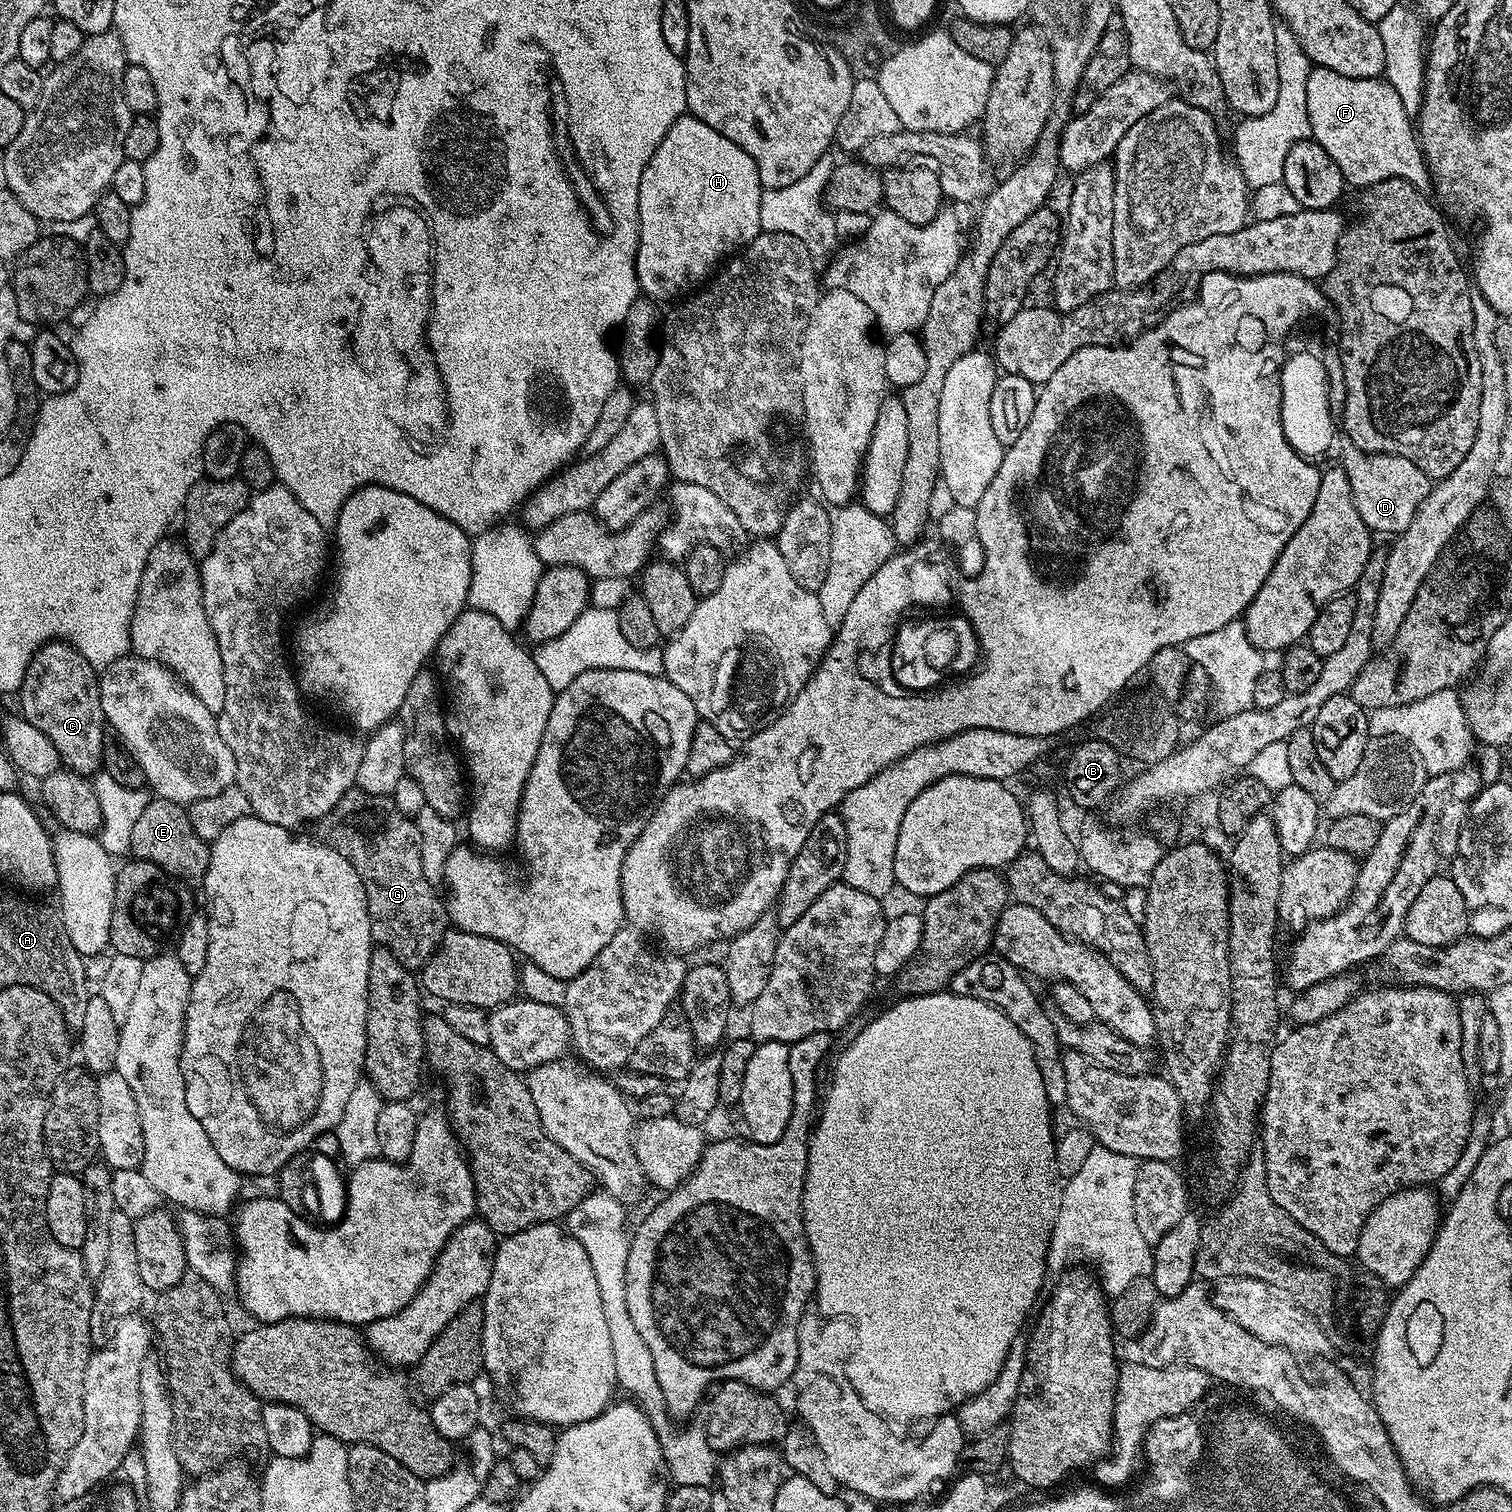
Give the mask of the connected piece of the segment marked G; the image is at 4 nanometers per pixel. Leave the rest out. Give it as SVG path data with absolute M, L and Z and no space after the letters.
M353 787L352 791L340 799L338 806L334 806L334 810L315 821L314 828L320 843L338 850L338 854L342 854L342 858L346 858L350 866L358 870L362 886L366 890L373 941L379 947L390 950L390 954L394 954L394 958L398 958L402 966L420 970L435 954L444 933L450 928L450 921L441 893L439 896L437 889L430 882L426 882L426 874L422 874L422 834L418 834L415 819L402 814L402 810L394 806L391 798L366 794L361 788Z

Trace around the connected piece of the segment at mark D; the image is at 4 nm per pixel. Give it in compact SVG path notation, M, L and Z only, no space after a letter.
M1349 447L1347 451L1342 467L1346 470L1346 478L1350 478L1354 506L1358 514L1362 514L1362 522L1366 522L1366 526L1374 534L1404 532L1422 502L1428 497L1433 481L1421 468L1414 466L1410 458L1385 452L1363 452L1353 447Z

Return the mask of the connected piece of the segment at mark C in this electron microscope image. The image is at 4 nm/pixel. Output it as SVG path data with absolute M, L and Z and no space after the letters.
M50 640L42 645L36 653L32 655L30 666L22 678L22 686L18 693L20 699L19 715L30 722L50 742L54 742L54 750L58 750L61 765L69 772L76 772L80 776L89 778L95 777L95 772L101 771L104 759L102 758L102 738L106 721L102 702L100 701L100 677L98 670L74 650L74 646L65 644L62 640Z

